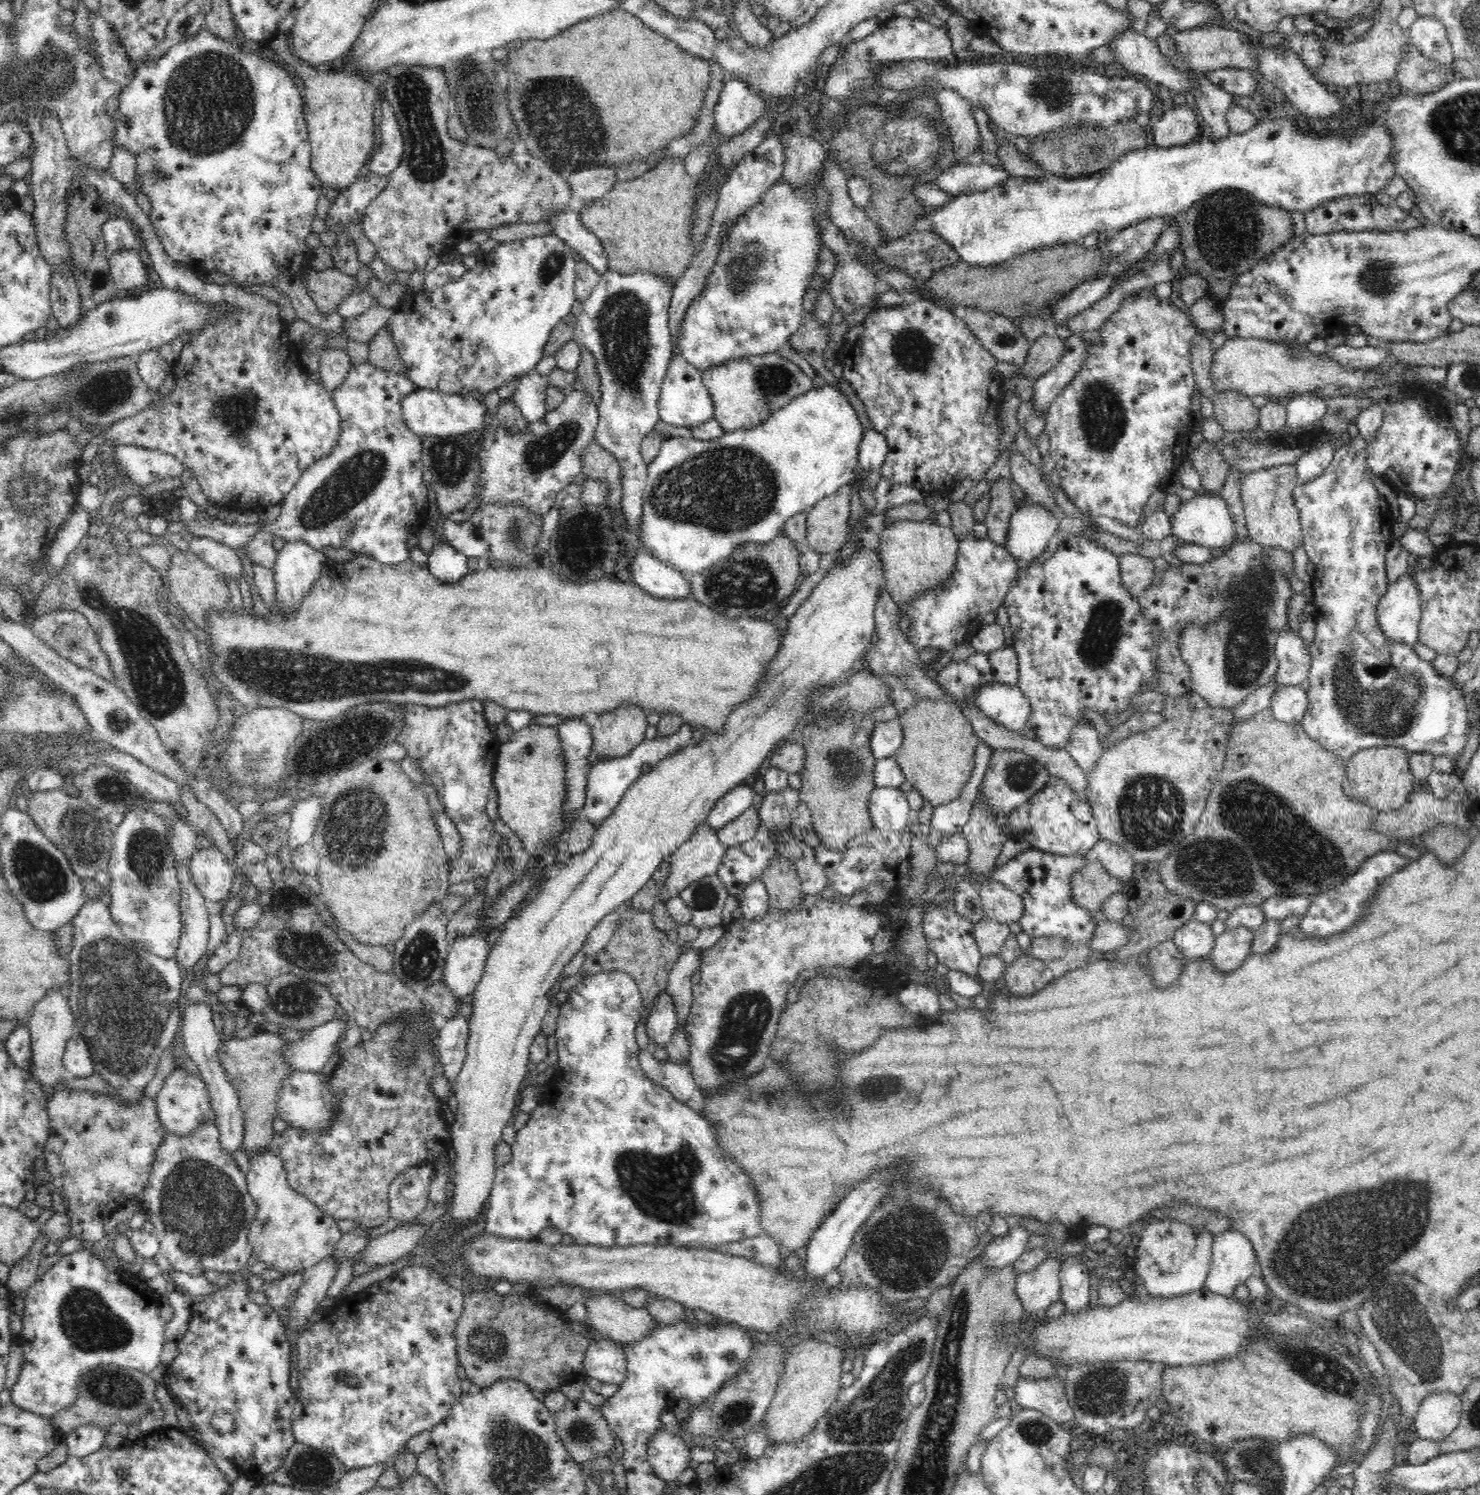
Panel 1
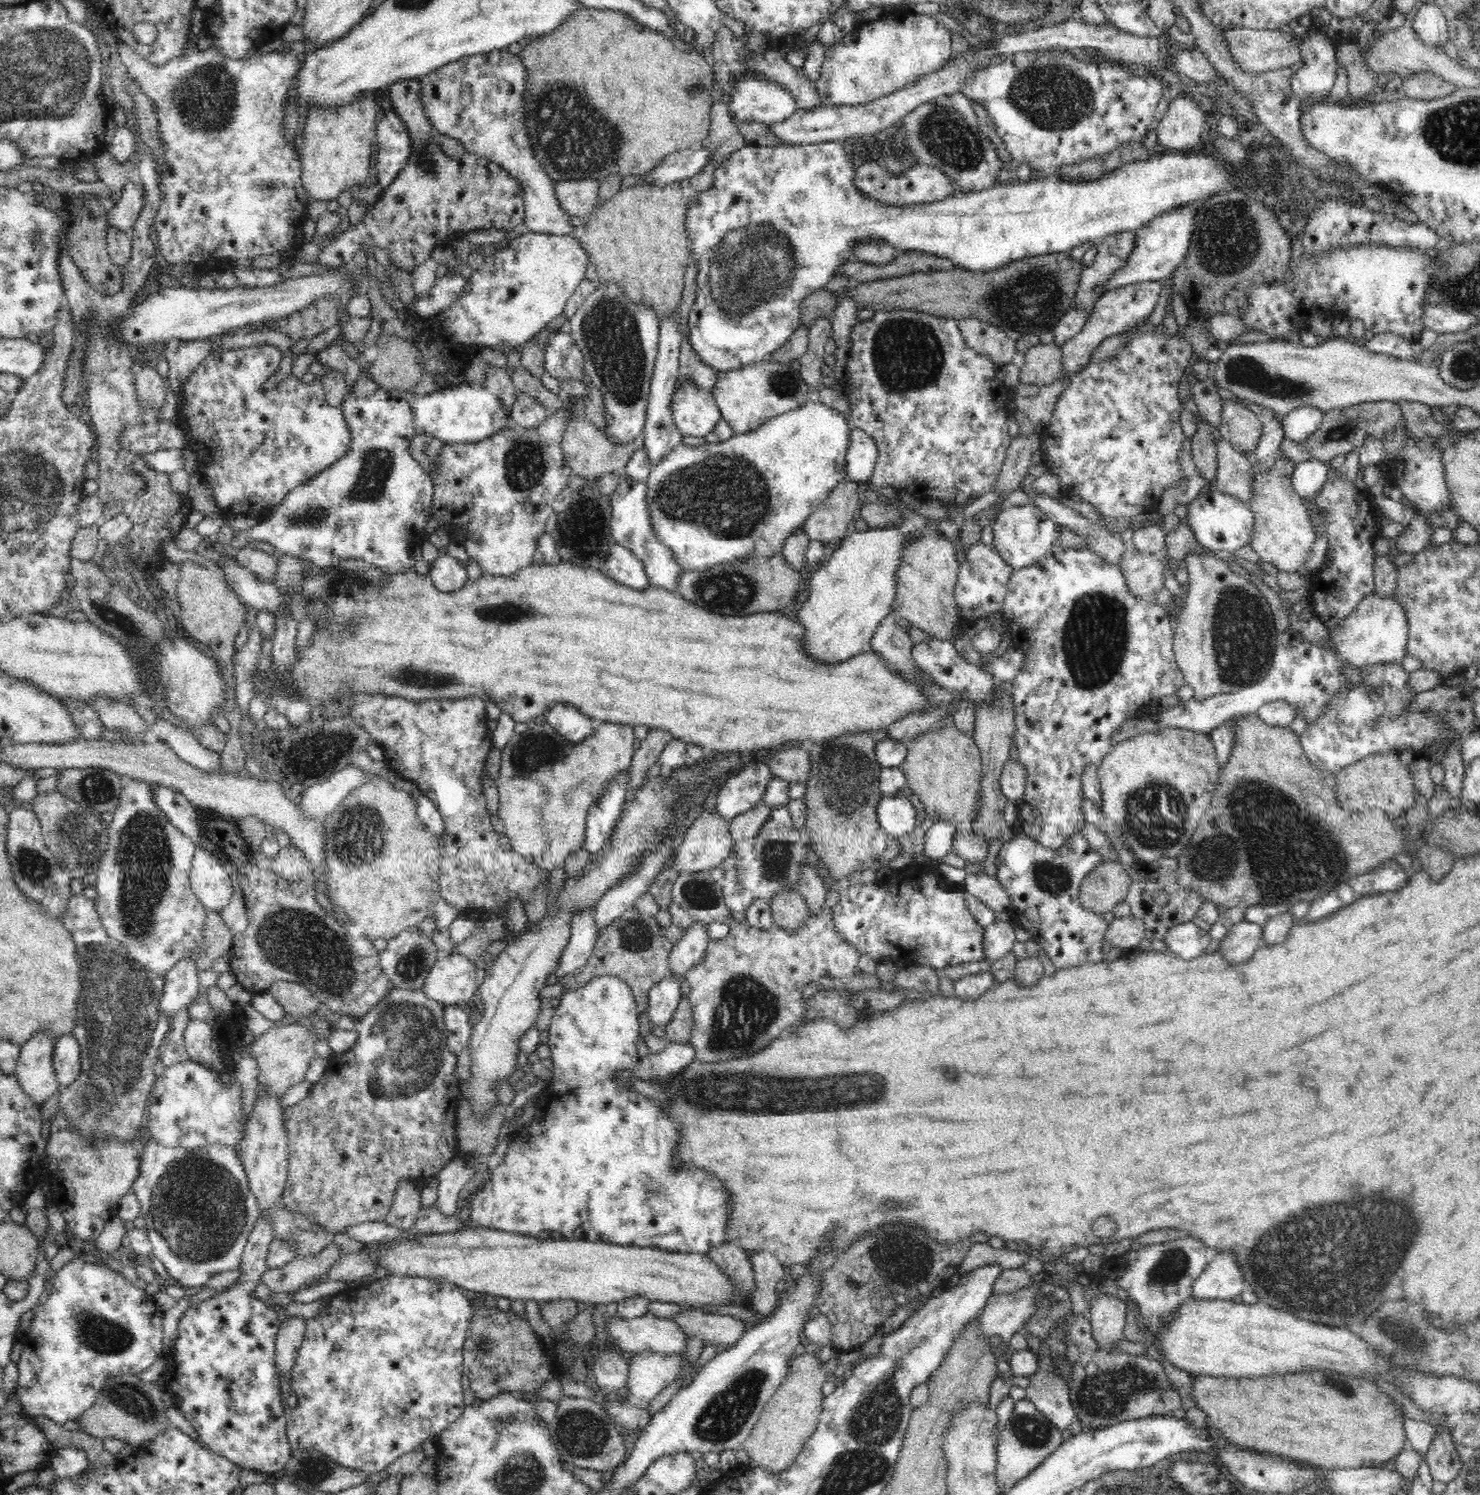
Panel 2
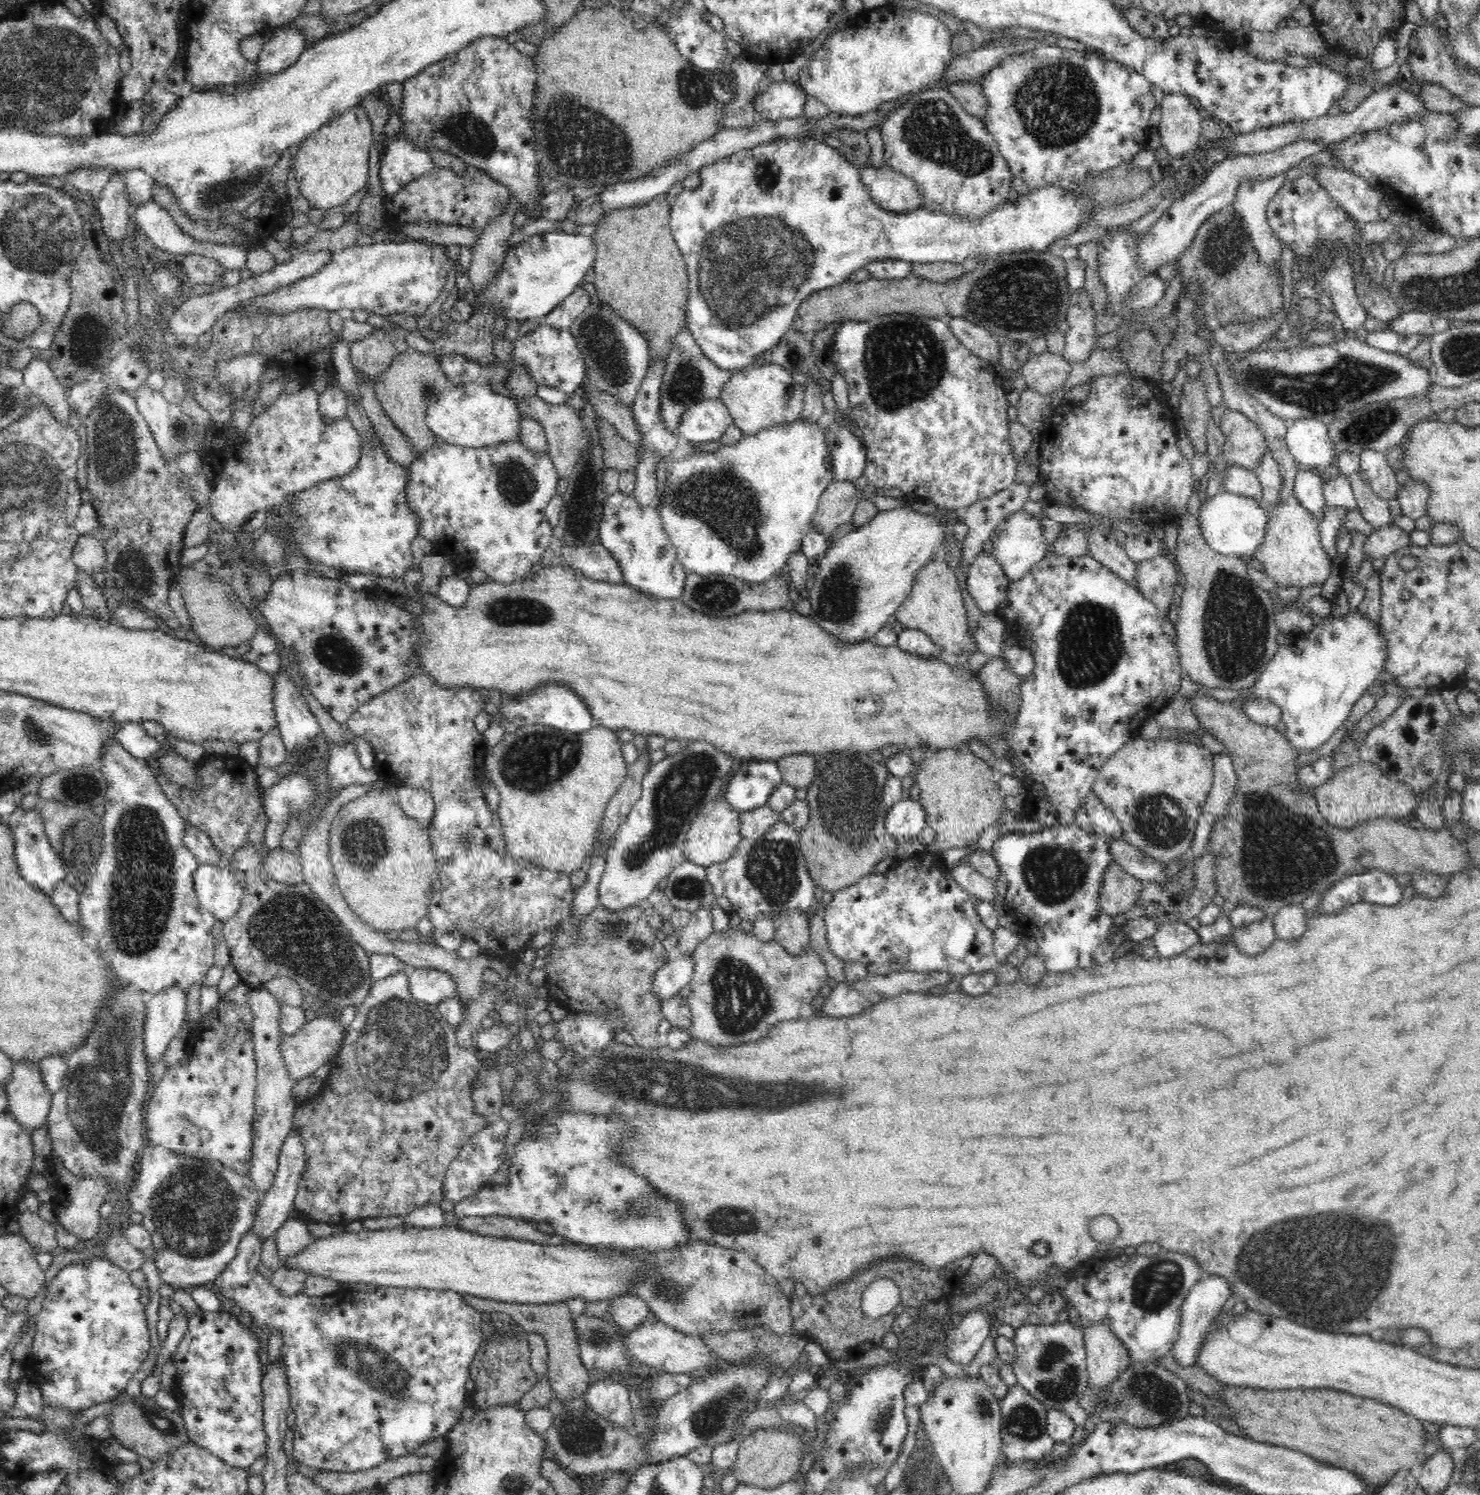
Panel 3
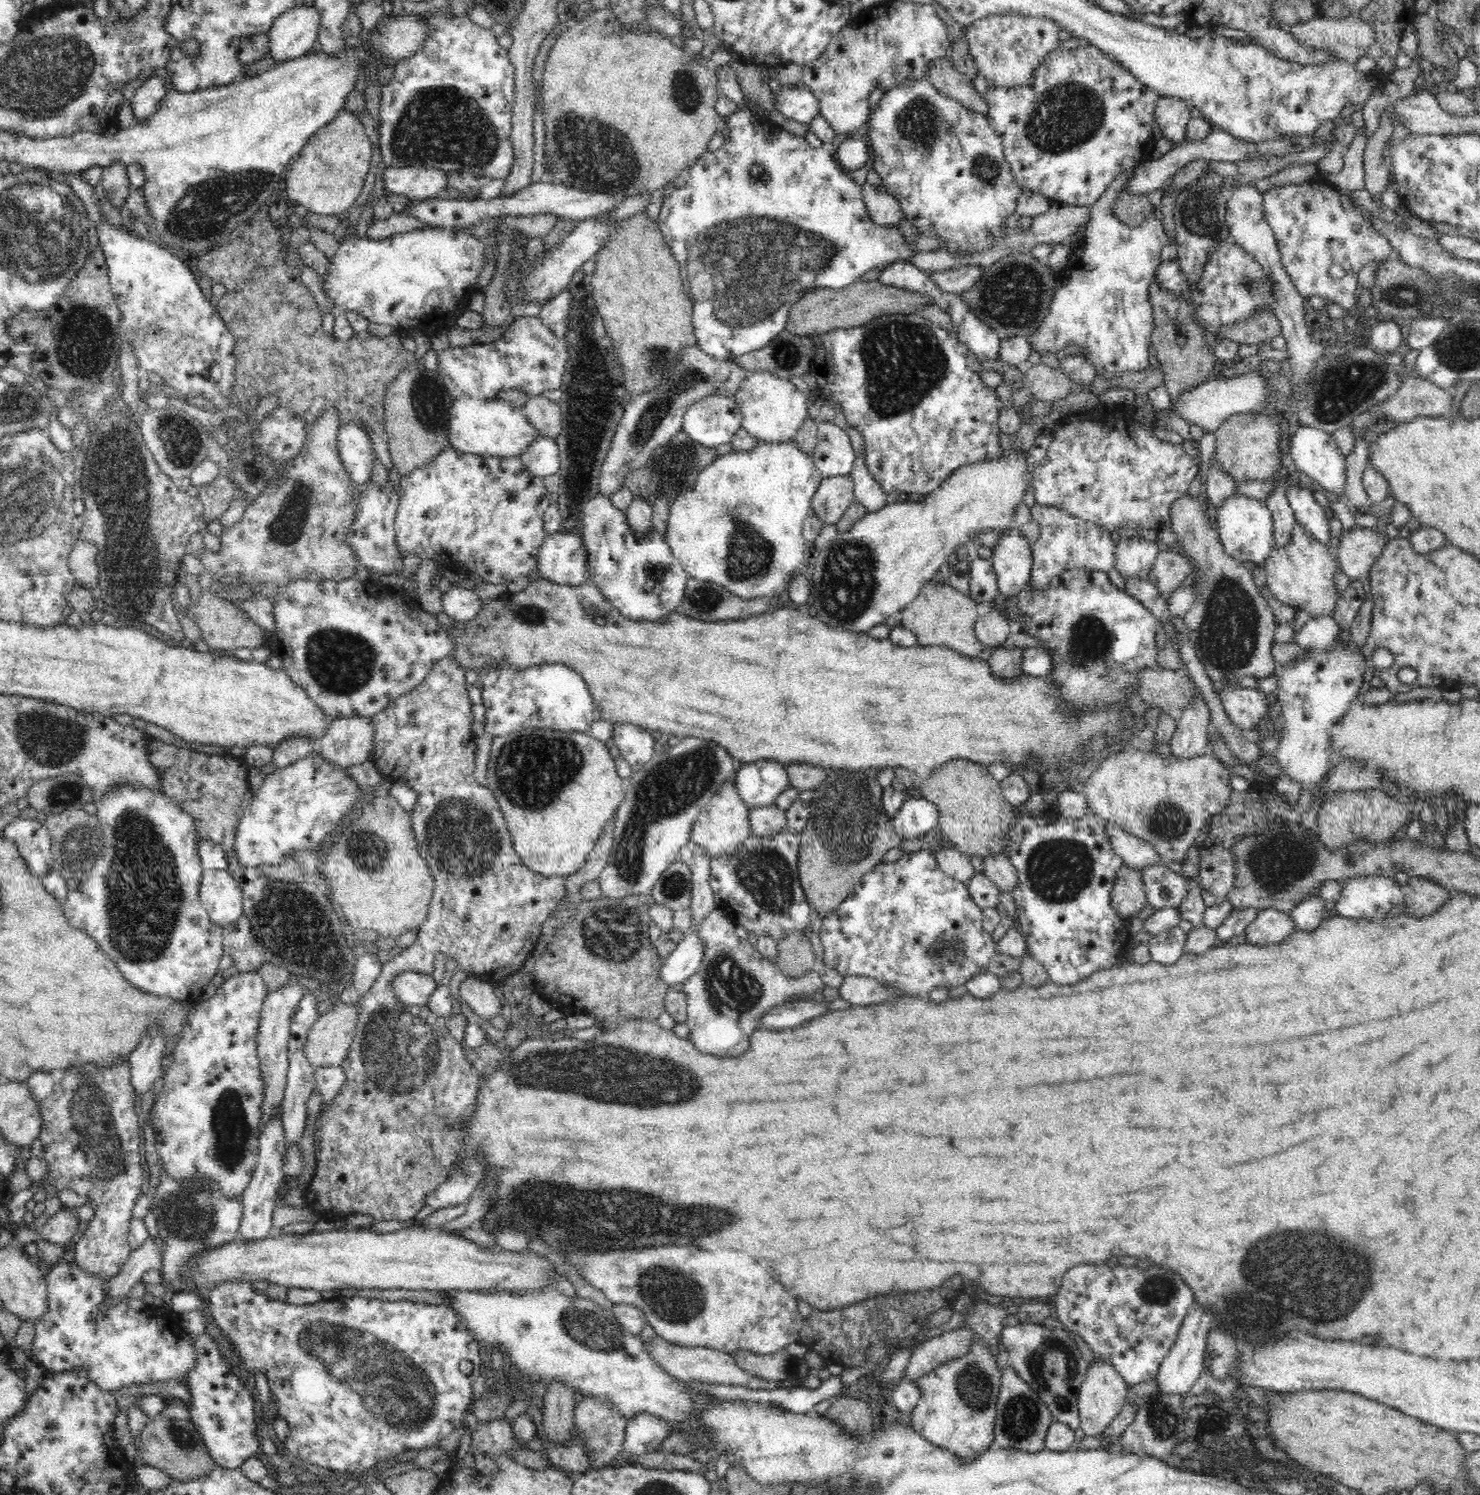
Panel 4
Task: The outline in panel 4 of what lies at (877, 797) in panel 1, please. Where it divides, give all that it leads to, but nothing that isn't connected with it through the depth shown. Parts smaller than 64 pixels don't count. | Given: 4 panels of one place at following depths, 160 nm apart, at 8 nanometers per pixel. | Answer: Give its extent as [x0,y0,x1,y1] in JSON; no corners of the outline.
[892,799,938,840]

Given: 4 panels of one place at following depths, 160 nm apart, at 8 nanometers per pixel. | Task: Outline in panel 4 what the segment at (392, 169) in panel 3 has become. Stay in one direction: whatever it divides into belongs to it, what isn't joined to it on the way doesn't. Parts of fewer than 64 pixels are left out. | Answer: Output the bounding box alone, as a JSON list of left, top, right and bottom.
[384,167,447,202]

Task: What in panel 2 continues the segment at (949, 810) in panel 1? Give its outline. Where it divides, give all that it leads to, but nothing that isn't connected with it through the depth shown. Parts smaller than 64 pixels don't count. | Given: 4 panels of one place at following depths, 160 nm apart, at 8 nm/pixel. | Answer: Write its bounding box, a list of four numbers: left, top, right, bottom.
[923,822,958,860]

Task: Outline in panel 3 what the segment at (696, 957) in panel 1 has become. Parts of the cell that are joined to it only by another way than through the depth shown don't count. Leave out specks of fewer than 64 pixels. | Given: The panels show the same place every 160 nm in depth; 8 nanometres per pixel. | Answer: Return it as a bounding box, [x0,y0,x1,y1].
[675,907,713,954]

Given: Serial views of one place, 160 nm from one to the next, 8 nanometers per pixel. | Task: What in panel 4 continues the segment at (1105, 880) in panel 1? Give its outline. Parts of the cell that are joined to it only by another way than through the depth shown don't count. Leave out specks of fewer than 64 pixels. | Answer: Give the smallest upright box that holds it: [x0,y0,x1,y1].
[1111,866,1148,920]

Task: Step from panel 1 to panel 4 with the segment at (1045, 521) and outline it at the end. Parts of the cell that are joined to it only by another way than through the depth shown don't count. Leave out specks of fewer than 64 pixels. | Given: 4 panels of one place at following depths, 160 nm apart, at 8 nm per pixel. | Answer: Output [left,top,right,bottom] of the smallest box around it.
[990,525,1033,598]

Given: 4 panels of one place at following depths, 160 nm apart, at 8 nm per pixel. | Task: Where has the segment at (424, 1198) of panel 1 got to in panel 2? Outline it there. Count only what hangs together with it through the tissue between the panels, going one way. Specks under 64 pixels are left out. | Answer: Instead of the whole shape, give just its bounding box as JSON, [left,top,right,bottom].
[385,1180,424,1230]

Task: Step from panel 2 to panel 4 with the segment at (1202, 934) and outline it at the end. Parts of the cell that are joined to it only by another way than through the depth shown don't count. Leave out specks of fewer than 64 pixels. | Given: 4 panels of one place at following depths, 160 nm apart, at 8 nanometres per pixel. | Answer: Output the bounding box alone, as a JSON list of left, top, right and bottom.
[1149,929,1187,964]

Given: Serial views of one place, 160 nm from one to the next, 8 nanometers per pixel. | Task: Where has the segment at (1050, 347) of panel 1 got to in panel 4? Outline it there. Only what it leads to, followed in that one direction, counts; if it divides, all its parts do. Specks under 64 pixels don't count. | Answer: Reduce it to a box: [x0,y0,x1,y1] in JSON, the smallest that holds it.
[1023,363,1073,401]

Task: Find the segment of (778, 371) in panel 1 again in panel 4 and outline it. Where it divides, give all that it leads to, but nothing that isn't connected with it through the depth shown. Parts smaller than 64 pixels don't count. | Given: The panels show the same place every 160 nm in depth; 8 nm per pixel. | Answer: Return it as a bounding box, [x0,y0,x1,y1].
[734,372,812,442]

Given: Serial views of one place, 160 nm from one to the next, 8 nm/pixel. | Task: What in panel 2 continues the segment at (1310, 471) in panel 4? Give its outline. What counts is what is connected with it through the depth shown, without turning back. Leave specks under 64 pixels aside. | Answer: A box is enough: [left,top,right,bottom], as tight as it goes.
[1281,406,1324,442]

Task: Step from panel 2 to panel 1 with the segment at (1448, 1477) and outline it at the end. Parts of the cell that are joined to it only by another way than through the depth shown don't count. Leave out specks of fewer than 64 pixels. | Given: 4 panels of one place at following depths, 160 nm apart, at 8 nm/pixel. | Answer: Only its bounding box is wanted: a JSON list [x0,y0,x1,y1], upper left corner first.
[1413,1392,1462,1440]

